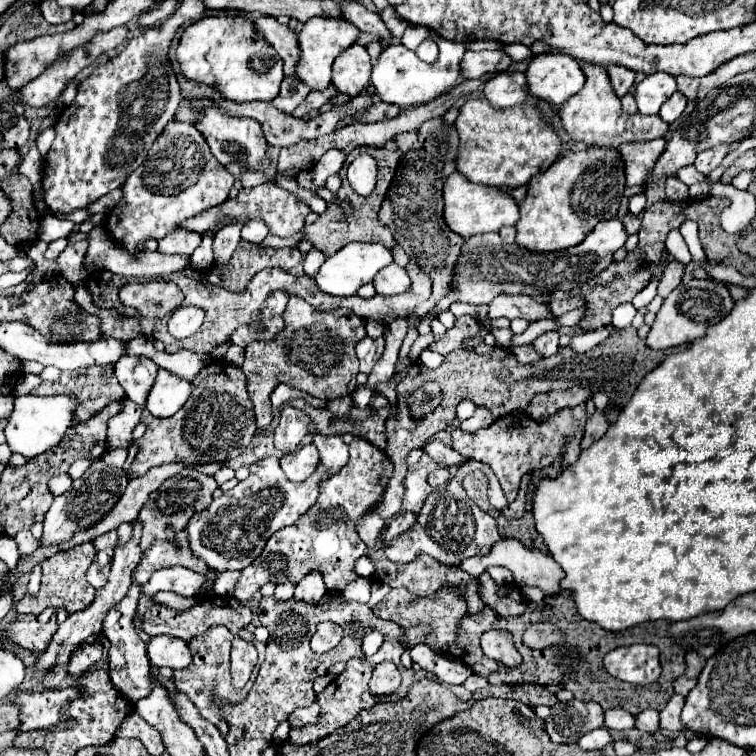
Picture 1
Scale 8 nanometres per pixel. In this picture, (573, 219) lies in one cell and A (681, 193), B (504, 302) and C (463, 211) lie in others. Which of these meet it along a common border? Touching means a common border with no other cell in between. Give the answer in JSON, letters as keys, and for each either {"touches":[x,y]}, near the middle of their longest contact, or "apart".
{"A":"apart","B":"apart","C":{"touches":[519,214]}}

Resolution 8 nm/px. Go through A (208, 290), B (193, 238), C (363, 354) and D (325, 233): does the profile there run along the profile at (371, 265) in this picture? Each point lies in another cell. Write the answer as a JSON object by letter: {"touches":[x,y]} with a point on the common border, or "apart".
{"A":{"touches":[324,290]},"B":"apart","C":"apart","D":{"touches":[377,243]}}

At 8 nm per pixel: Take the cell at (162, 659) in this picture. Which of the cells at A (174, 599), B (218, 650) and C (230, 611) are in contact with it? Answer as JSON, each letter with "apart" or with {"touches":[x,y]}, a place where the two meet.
{"A":"apart","B":{"touches":[192,658]},"C":{"touches":[171,636]}}

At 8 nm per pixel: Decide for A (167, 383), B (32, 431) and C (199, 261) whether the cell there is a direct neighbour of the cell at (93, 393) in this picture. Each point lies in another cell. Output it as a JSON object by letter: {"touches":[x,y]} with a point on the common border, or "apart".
{"A":"apart","B":{"touches":[63,394]},"C":"apart"}

